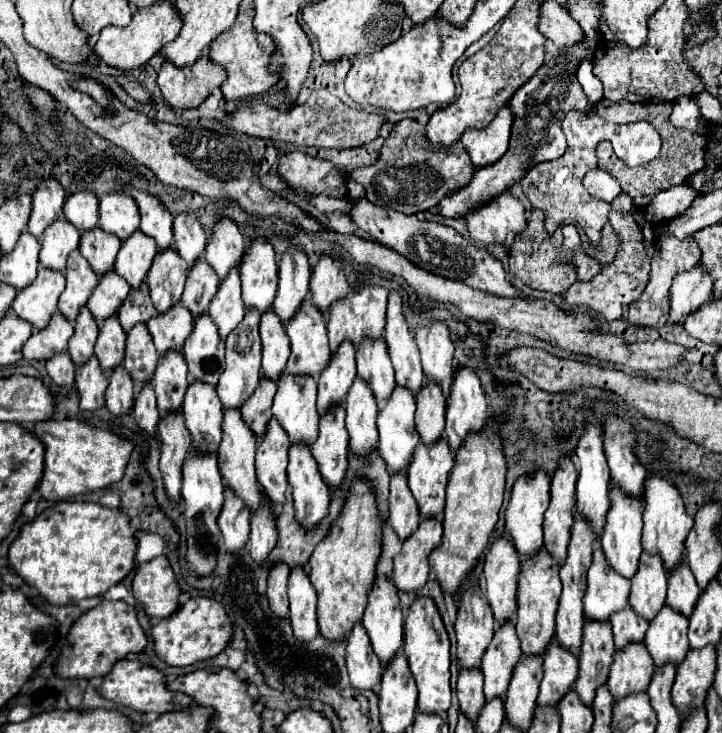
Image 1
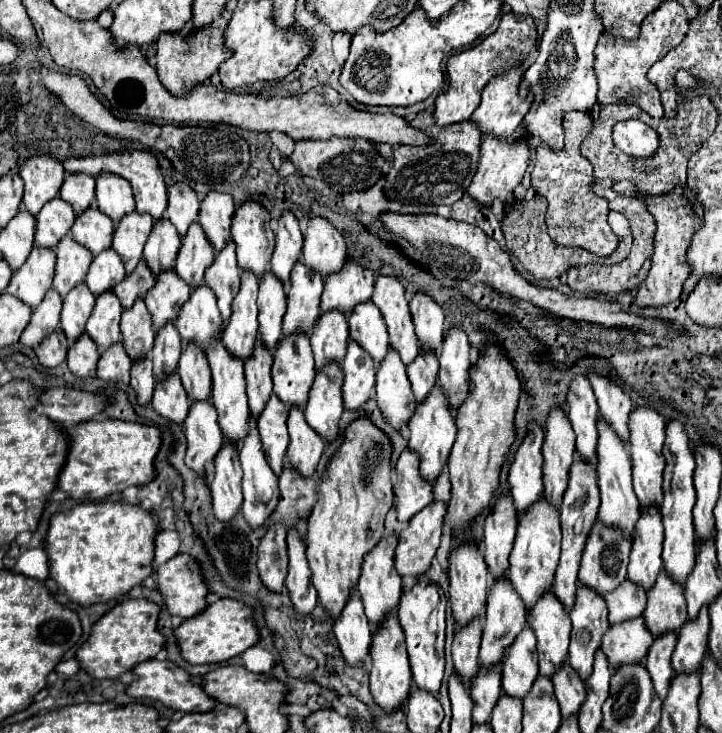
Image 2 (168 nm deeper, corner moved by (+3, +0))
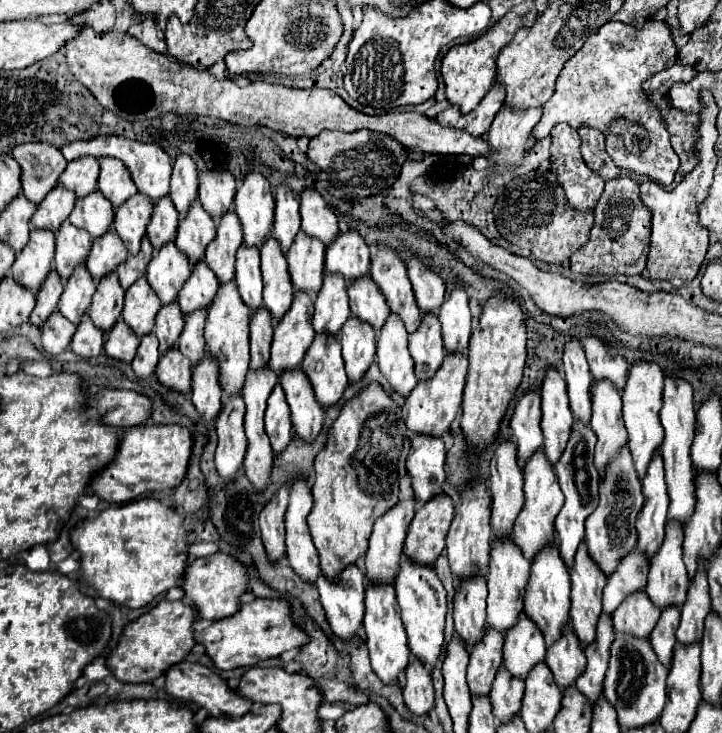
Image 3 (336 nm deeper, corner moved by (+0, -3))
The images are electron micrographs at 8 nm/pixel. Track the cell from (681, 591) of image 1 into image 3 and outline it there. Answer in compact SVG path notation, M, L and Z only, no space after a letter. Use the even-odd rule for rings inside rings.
M666 375L664 377L664 391L662 391L662 409L660 409L660 421L666 431L664 443L662 443L662 457L664 457L664 469L666 469L666 483L668 483L668 495L670 495L670 509L668 519L678 519L680 523L686 523L690 511L694 509L694 471L692 471L692 459L690 459L690 445L694 439L694 401L692 401L694 389L686 379Z

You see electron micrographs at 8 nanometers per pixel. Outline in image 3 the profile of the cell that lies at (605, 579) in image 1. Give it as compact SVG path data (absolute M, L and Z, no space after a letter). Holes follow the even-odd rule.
M628 443L622 447L622 451L610 459L604 471L604 479L598 485L600 503L594 509L594 513L586 519L586 545L590 551L590 557L596 559L600 569L608 575L612 573L620 559L634 549L636 545L636 515L642 509L644 497L642 497L642 483L638 481L638 473L632 463L630 447Z

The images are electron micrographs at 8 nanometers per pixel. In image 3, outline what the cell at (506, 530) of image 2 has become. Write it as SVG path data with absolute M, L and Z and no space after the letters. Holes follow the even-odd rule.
M502 441L490 461L490 491L492 491L492 527L494 535L510 535L516 515L524 505L522 467L518 467L516 445Z

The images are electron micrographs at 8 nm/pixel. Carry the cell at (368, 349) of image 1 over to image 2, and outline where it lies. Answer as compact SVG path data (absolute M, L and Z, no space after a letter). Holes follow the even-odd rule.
M359 304L351 316L347 316L351 340L355 340L379 366L387 352L389 352L389 338L387 338L387 328L383 324L383 316L375 304Z

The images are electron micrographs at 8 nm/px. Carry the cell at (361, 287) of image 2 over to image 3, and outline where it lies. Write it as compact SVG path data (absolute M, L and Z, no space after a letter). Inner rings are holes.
M356 229L338 231L336 239L326 247L326 273L342 273L346 281L354 281L370 267L370 247Z

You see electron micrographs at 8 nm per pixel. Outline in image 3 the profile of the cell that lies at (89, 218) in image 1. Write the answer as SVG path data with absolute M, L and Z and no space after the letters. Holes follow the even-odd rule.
M80 157L68 163L66 171L60 175L60 183L72 189L78 197L86 197L98 185L98 159L94 157Z

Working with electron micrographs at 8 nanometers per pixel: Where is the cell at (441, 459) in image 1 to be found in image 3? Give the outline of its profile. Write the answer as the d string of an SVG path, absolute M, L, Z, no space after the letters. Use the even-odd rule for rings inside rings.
M446 351L440 369L430 379L418 381L418 385L406 397L406 405L404 405L404 409L408 413L406 425L410 431L442 437L450 429L454 417L458 415L458 403L462 403L466 369L468 369L468 357L464 353L448 353Z

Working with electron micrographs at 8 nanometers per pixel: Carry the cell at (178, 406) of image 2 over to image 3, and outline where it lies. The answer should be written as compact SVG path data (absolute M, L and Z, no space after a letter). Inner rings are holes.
M170 347L158 361L156 377L160 379L160 383L184 395L190 395L190 379L192 379L190 367L192 367L190 359L186 359L178 347Z

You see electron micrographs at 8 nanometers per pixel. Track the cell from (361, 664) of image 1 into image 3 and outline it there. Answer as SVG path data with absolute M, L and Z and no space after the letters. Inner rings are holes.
M348 565L334 579L320 573L316 587L336 637L348 641L358 635L364 619L364 573Z

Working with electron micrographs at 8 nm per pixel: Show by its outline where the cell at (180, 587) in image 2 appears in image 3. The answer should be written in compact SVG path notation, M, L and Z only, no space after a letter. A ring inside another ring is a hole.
M214 553L208 557L196 559L188 565L182 579L182 587L186 591L184 601L192 603L198 609L202 619L208 619L208 621L226 619L240 609L240 597L248 591L248 581L250 581L250 575L246 565L242 565L232 555Z

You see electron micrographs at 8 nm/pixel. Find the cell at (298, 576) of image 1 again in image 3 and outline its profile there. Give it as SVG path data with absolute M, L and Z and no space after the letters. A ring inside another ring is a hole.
M300 477L290 491L290 503L286 509L286 547L288 547L288 559L290 565L294 565L294 571L302 575L308 583L314 583L314 579L320 573L320 559L318 551L312 543L310 529L306 523L306 517L310 515L314 507L312 489L306 477Z

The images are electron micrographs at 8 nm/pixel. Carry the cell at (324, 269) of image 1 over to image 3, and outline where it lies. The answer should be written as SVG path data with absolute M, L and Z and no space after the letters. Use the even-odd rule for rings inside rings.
M304 187L300 193L300 215L302 231L316 235L316 239L322 239L324 245L336 239L338 217L314 187Z

